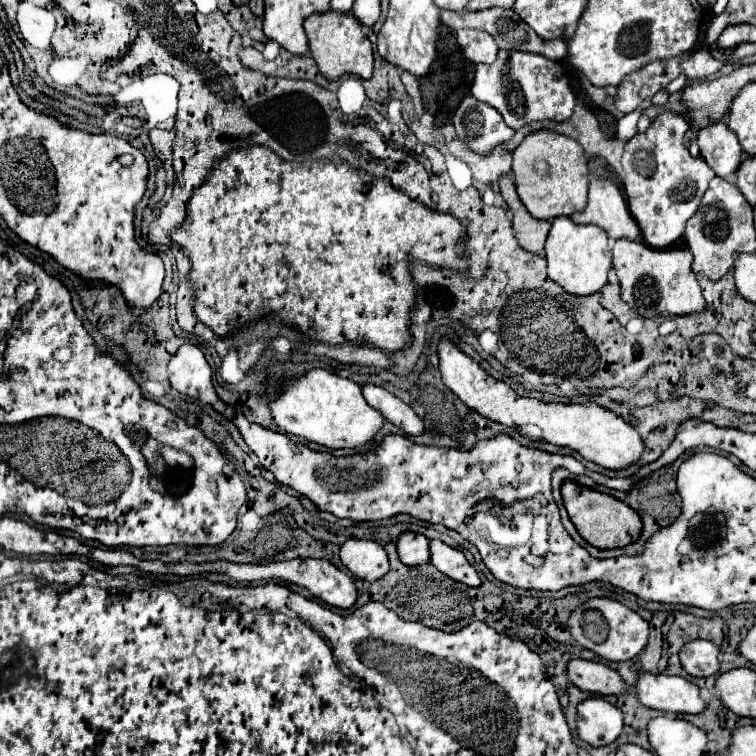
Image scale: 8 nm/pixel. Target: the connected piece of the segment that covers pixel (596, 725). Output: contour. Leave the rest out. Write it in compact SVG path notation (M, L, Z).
M586 698L576 706L578 738L590 746L606 746L622 732L622 712L604 698Z

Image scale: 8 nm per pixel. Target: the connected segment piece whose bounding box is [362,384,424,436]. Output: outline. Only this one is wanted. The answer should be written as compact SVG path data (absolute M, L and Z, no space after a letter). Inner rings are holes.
M362 384L362 396L372 408L382 412L386 420L390 420L394 426L398 426L406 434L416 436L424 432L424 424L414 414L414 410L408 404L404 404L400 398L390 394L386 388L374 386L374 384Z

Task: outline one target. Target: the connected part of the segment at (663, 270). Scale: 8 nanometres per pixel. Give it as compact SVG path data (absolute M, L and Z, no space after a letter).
M618 238L614 240L614 246L612 246L612 268L616 270L616 276L620 280L620 296L638 314L648 318L656 318L662 312L692 314L696 310L704 310L702 290L690 268L690 262L692 262L692 254L688 248L652 248L642 240L628 240L628 238Z

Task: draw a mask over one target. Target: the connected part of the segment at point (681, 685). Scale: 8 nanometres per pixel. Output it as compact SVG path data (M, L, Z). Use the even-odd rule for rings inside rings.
M642 672L636 678L634 690L646 708L672 714L698 714L706 708L706 702L700 698L700 688L680 676Z

